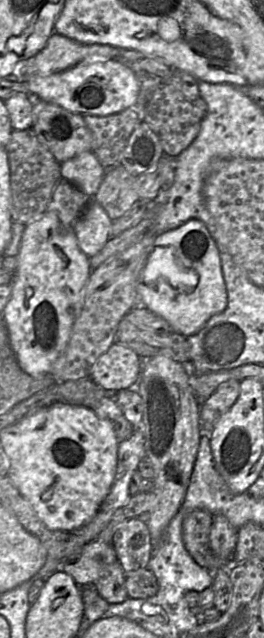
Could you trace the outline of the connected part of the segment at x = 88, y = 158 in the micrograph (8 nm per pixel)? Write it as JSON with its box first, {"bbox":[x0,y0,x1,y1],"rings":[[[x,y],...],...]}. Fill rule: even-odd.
{"bbox":[60,151,106,197],"rings":[[[88,151],[60,163],[60,171],[63,180],[93,197],[100,186],[106,168],[99,163],[91,151]]]}

